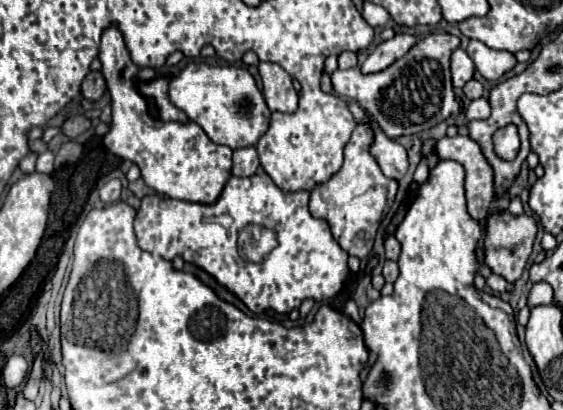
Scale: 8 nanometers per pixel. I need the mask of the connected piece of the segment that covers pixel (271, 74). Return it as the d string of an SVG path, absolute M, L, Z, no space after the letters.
M260 63L260 77L270 111L294 113L298 107L298 93L292 87L292 77L276 63Z

